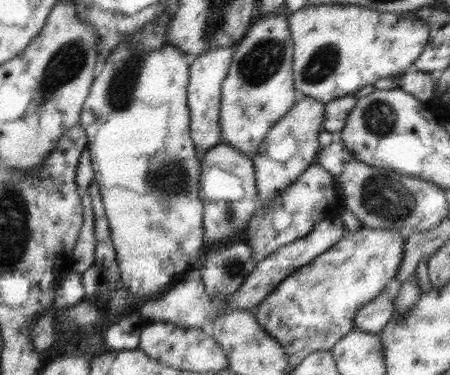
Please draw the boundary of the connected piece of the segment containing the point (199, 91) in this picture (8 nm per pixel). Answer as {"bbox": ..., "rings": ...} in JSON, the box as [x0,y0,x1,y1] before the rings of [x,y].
{"bbox":[187,47,235,154],"rings":[[[217,47],[203,52],[203,55],[194,58],[189,72],[189,84],[187,101],[190,114],[190,135],[194,147],[199,154],[206,153],[221,140],[221,129],[218,123],[218,112],[221,109],[222,82],[229,72],[229,66],[233,62],[235,47]]]}

